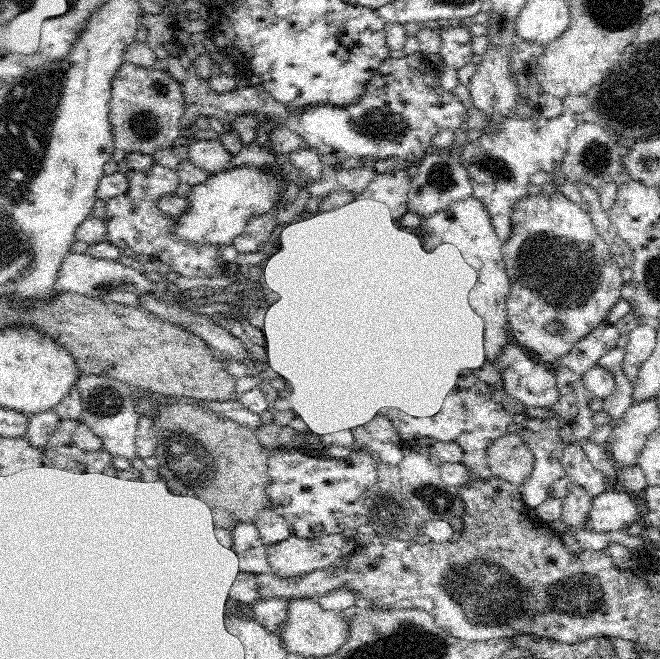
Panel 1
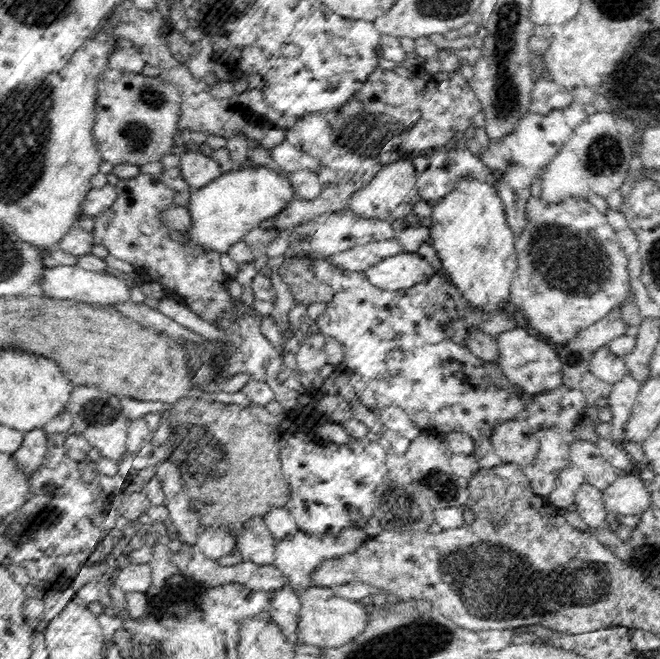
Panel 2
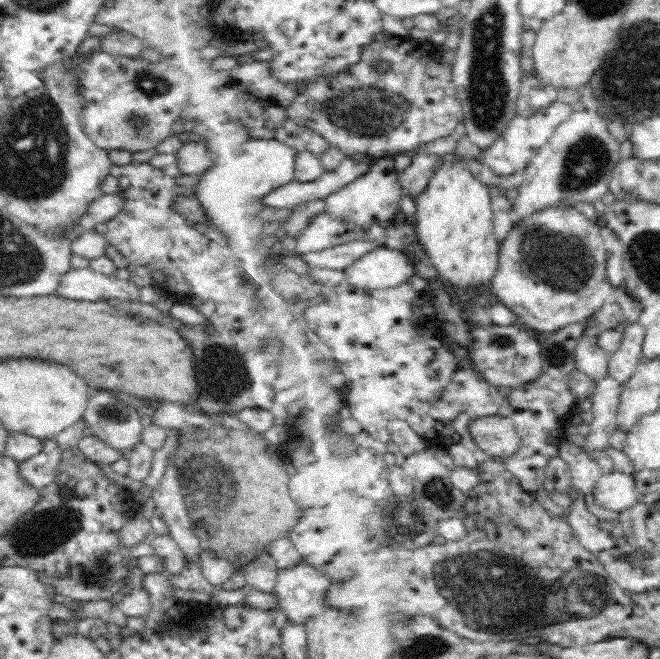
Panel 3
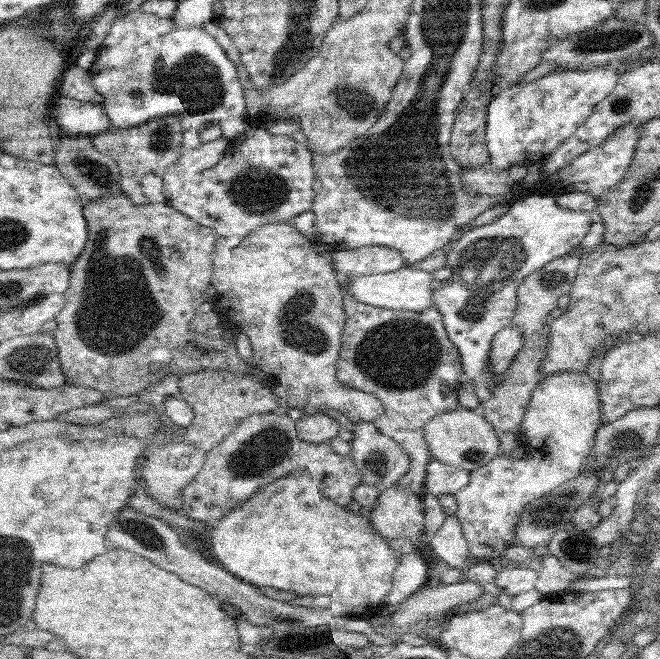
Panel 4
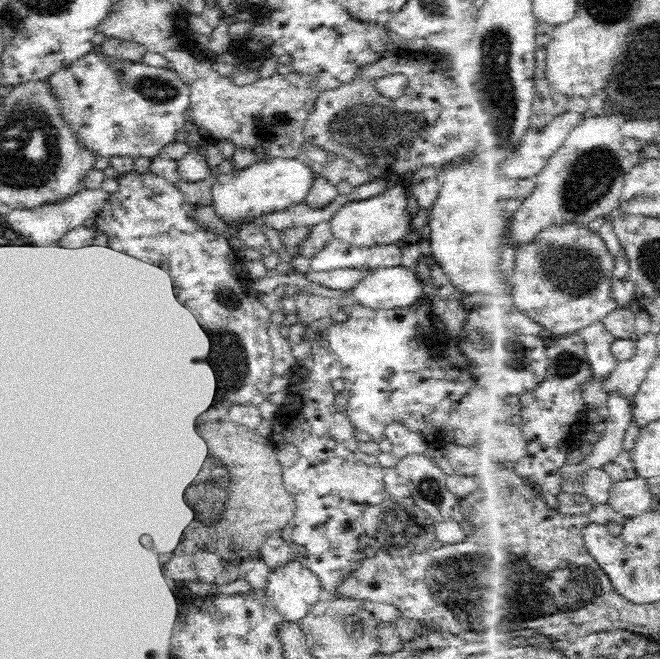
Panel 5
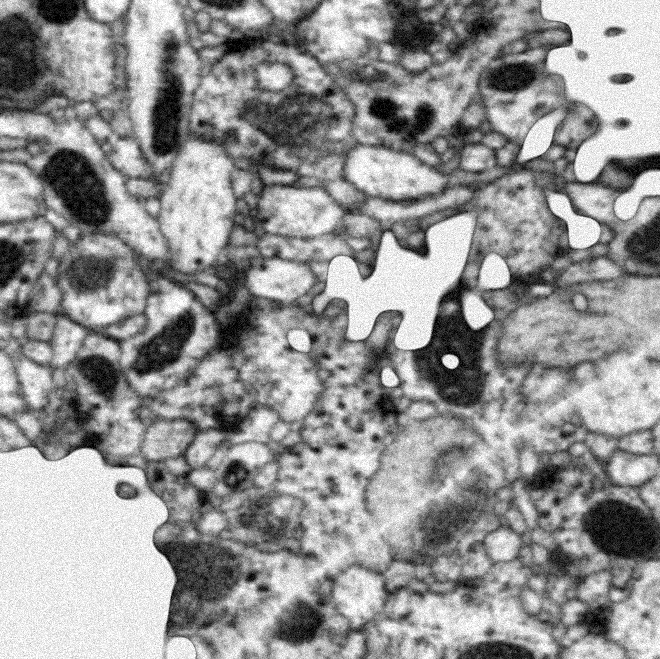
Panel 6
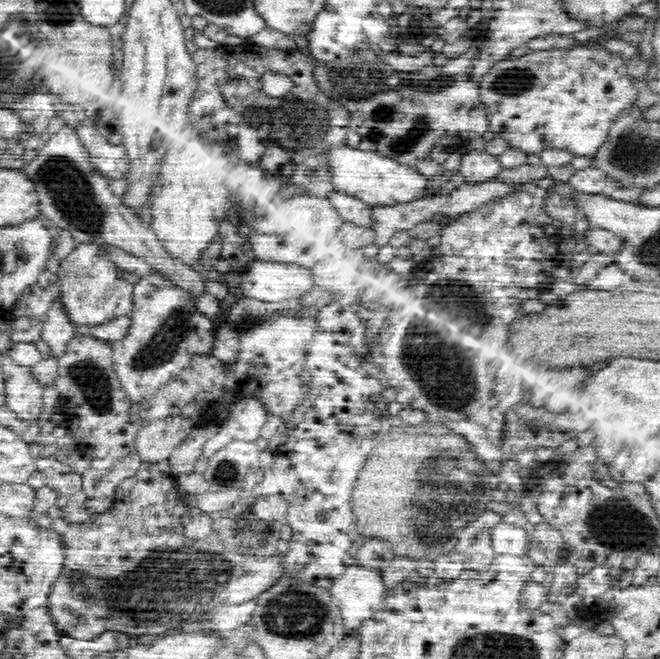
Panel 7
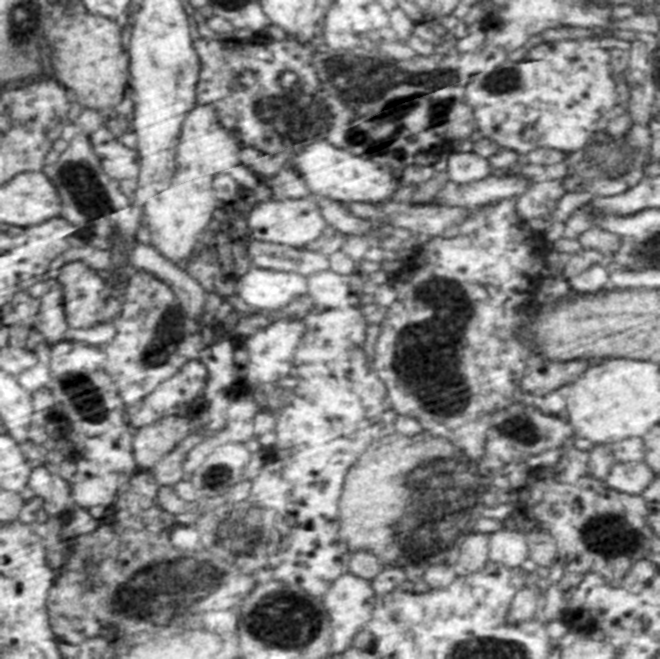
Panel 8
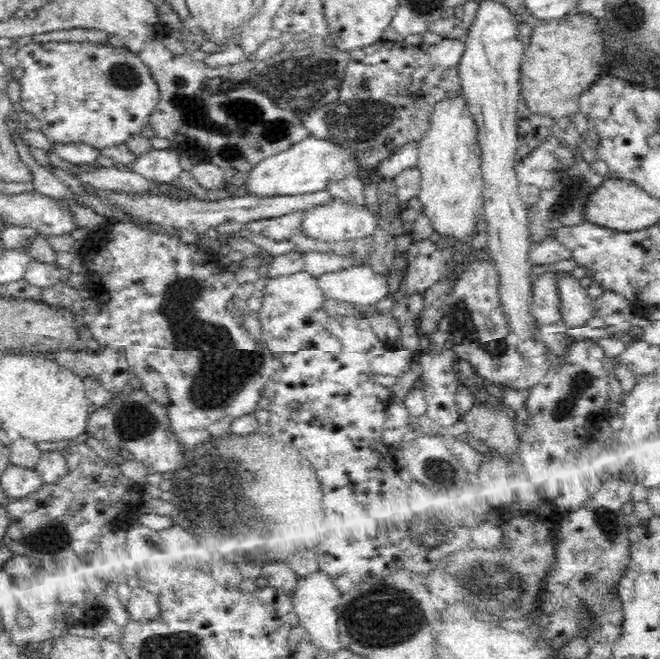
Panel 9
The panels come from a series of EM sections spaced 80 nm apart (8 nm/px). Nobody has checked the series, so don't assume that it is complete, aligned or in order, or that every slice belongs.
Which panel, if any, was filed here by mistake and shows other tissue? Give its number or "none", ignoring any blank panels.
4

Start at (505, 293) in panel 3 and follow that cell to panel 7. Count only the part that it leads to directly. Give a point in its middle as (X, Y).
(92, 288)

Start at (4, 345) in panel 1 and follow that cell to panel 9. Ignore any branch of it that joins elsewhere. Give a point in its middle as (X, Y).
(39, 402)

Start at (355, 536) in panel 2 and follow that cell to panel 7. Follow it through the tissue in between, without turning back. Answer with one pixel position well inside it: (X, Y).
(359, 592)

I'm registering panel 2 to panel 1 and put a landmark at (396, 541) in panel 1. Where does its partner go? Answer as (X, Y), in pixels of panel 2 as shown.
(403, 530)

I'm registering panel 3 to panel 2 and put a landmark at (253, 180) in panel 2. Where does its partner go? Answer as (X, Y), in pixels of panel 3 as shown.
(248, 156)

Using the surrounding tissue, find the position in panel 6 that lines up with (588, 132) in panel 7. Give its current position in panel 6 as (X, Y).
(589, 125)

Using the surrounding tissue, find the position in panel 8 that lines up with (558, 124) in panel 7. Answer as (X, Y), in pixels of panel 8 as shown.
(542, 124)

